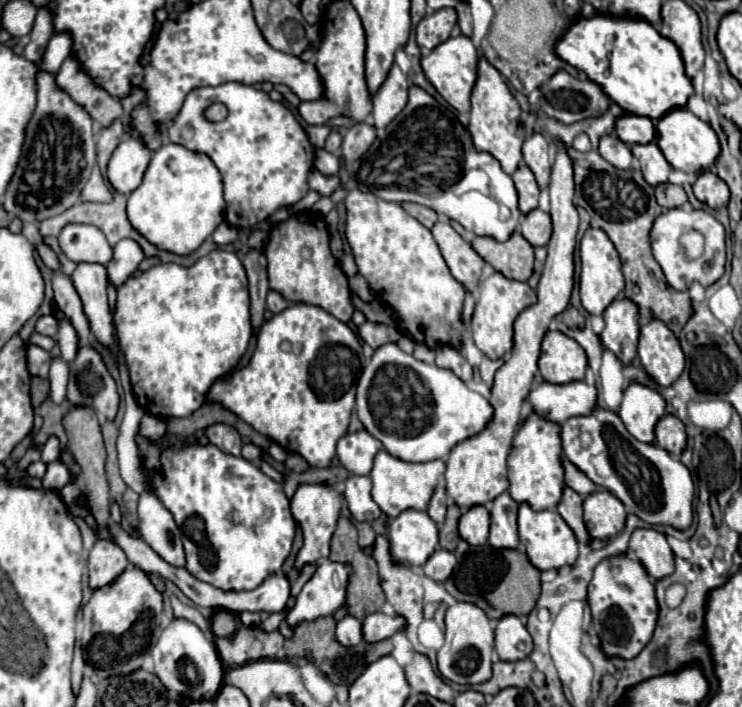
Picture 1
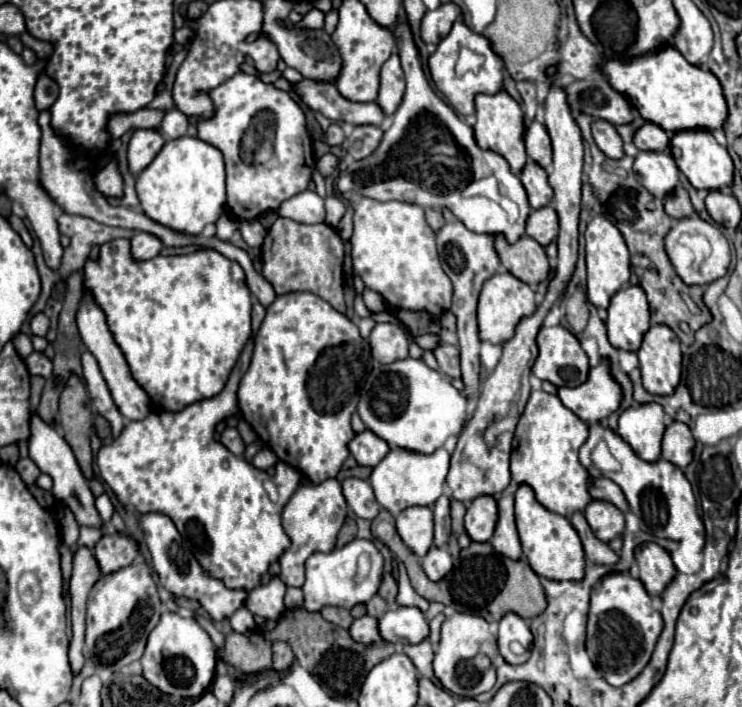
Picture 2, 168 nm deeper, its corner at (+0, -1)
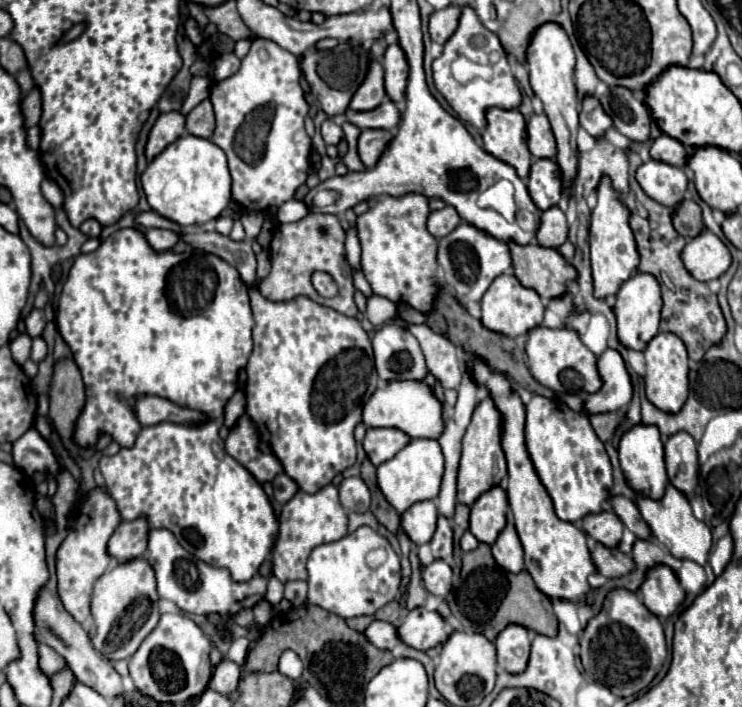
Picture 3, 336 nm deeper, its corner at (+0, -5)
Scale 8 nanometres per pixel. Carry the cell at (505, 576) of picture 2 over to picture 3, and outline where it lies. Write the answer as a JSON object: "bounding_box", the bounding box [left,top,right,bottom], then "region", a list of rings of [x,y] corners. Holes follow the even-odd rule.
{"bounding_box":[446,543,558,641],"region":[[[480,543],[478,549],[468,551],[462,555],[462,585],[452,589],[446,597],[446,603],[450,605],[452,613],[462,619],[466,617],[464,625],[468,625],[472,631],[484,633],[490,641],[496,639],[496,635],[510,623],[522,625],[526,629],[534,629],[536,633],[544,635],[556,635],[558,619],[552,611],[552,601],[546,597],[538,587],[534,585],[532,577],[522,571],[520,575],[504,571],[492,557],[490,545]]]}

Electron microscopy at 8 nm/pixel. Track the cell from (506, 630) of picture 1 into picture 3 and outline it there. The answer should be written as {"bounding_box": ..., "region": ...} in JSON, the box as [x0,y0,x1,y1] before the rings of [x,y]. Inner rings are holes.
{"bounding_box":[496,625,530,673],"region":[[[508,625],[496,637],[498,665],[508,673],[522,673],[528,665],[530,655],[530,637],[522,625]]]}

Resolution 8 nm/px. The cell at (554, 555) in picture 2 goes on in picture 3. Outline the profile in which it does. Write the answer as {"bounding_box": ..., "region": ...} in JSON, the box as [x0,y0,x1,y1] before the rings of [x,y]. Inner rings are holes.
{"bounding_box":[468,359,596,601],"region":[[[470,359],[468,369],[478,385],[484,383],[488,387],[496,407],[504,417],[502,445],[508,461],[508,503],[512,507],[516,531],[526,553],[526,571],[532,575],[536,587],[550,599],[584,601],[586,593],[590,591],[588,575],[596,573],[596,567],[592,565],[584,533],[576,529],[572,523],[566,523],[556,517],[550,495],[546,493],[544,485],[540,483],[534,471],[534,465],[524,445],[524,405],[520,401],[520,395],[512,389],[510,381],[504,375],[490,373],[482,359]]]}

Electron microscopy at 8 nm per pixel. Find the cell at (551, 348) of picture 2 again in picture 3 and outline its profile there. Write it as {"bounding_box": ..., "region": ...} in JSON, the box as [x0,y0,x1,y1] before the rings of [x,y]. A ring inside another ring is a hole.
{"bounding_box":[526,327,602,395],"region":[[[536,327],[528,331],[528,337],[530,339],[526,343],[526,353],[528,353],[528,363],[530,363],[530,373],[540,385],[556,393],[576,393],[576,395],[594,393],[600,389],[602,381],[596,371],[596,357],[576,337],[574,331]]]}

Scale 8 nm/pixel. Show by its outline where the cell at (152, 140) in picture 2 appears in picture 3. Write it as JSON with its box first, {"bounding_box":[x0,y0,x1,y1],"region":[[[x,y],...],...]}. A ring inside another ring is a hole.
{"bounding_box":[144,111,184,163],"region":[[[172,111],[172,113],[162,113],[150,135],[148,135],[148,141],[146,141],[146,149],[144,149],[144,155],[146,155],[146,161],[150,163],[156,155],[160,155],[172,141],[176,141],[180,135],[184,133],[184,115],[180,115],[178,111]]]}

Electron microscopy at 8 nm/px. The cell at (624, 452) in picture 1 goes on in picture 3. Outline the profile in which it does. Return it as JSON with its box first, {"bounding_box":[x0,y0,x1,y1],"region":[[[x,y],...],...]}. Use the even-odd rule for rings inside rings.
{"bounding_box":[634,483,712,565],"region":[[[668,483],[662,499],[650,499],[642,493],[636,493],[634,501],[636,501],[636,507],[638,507],[642,519],[648,523],[652,537],[656,537],[660,543],[664,543],[674,557],[690,559],[690,561],[696,561],[698,565],[708,563],[708,553],[712,547],[712,533],[702,521],[694,519],[690,501],[682,491],[678,491],[672,483]]]}

